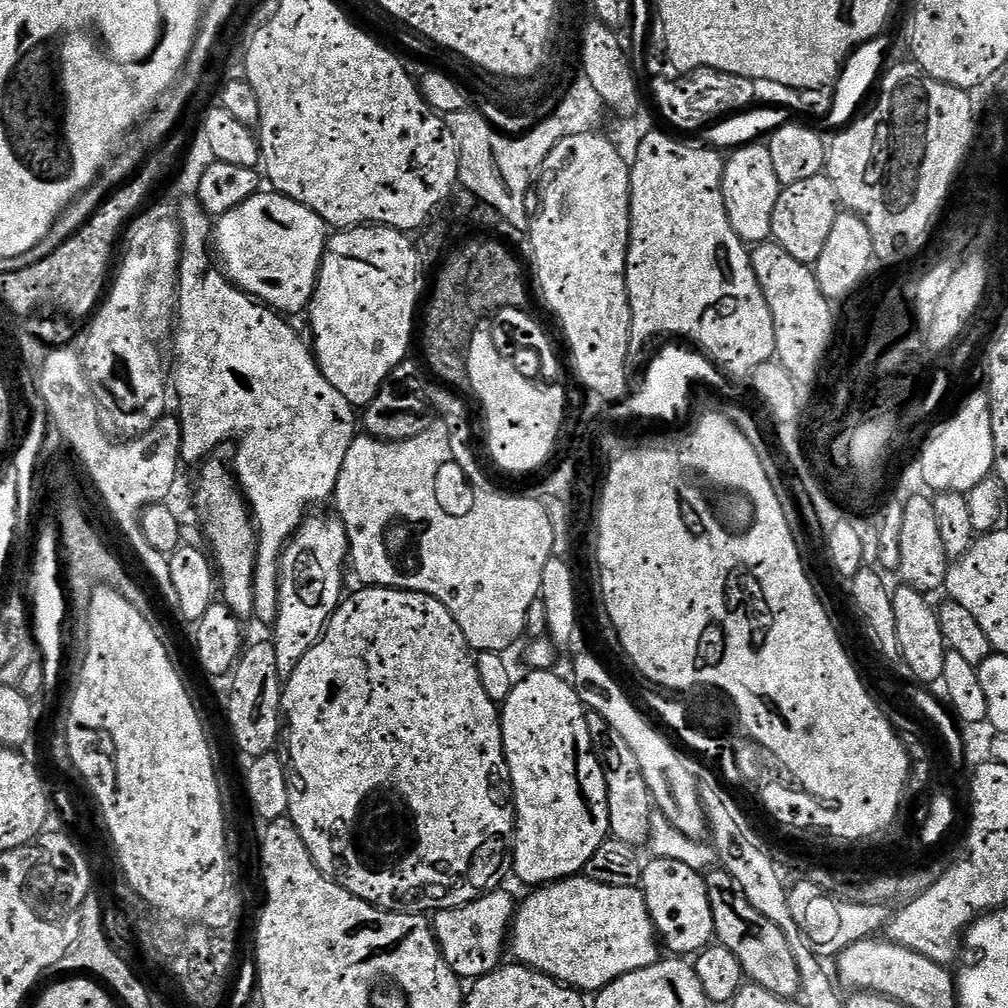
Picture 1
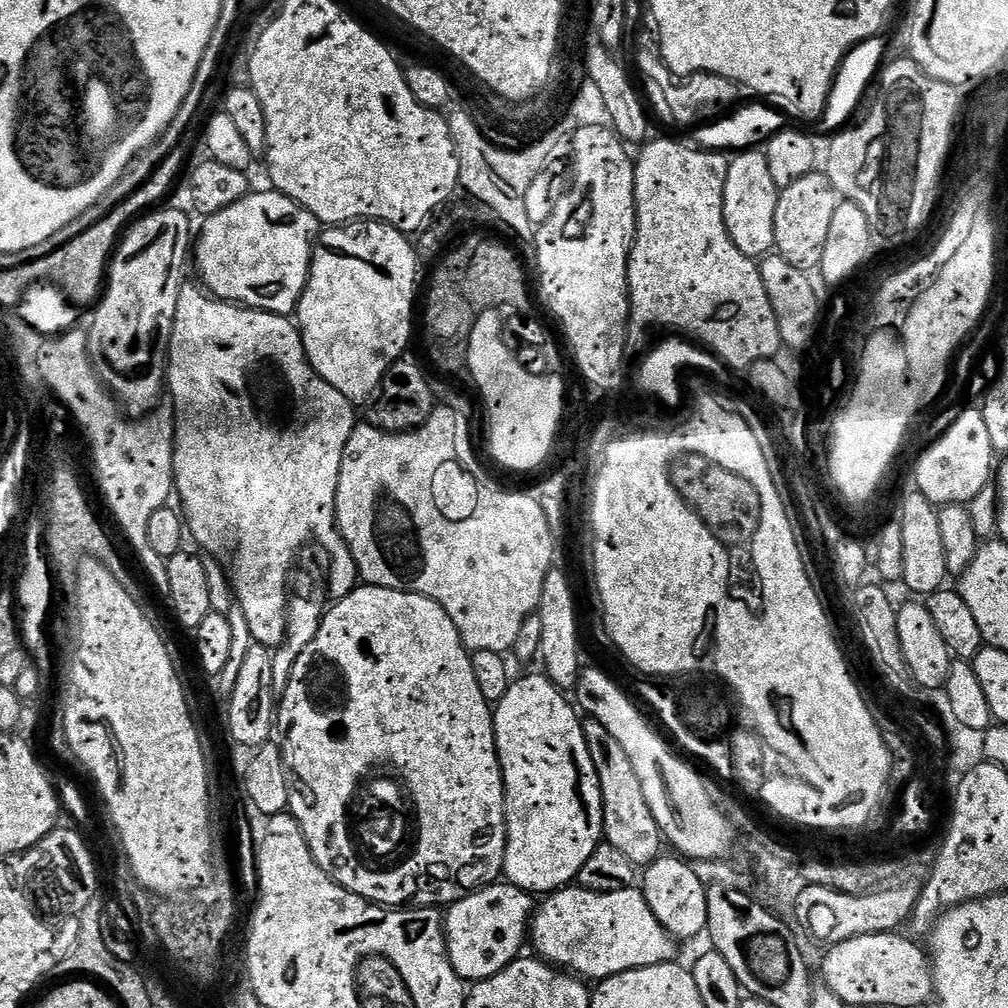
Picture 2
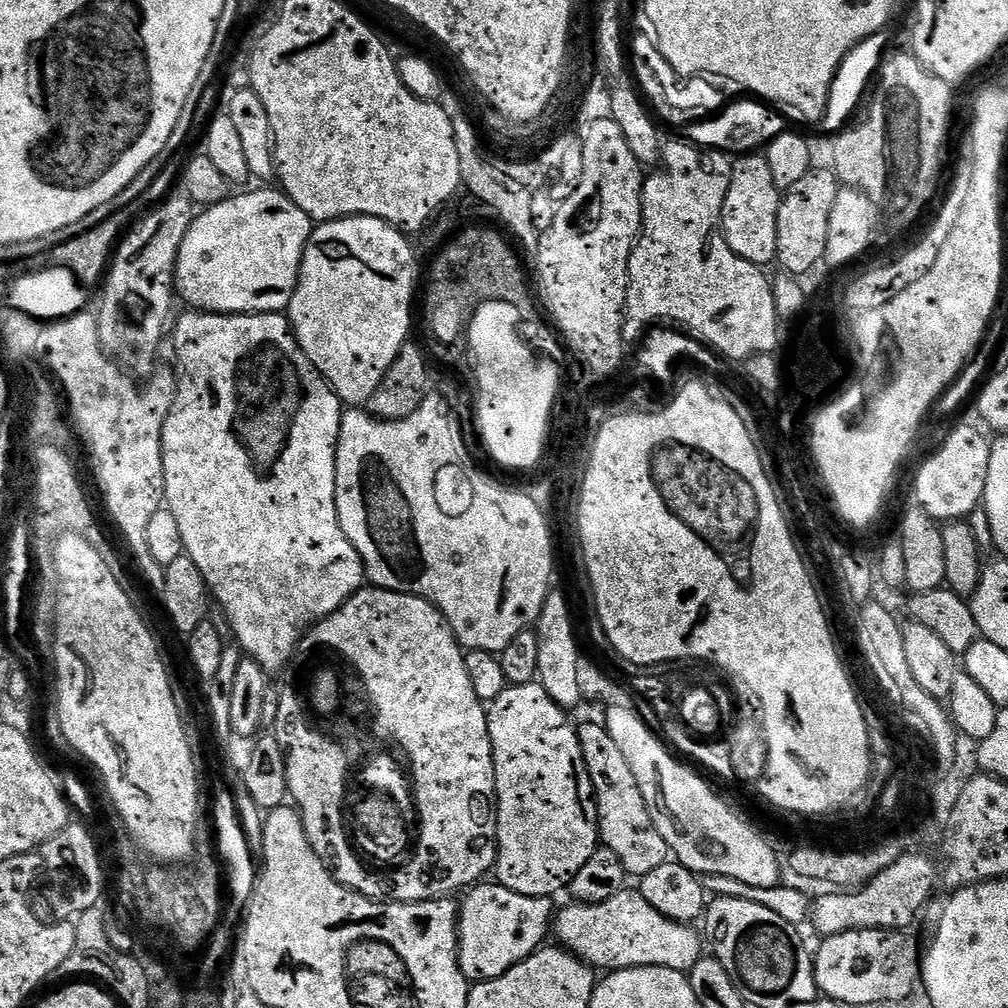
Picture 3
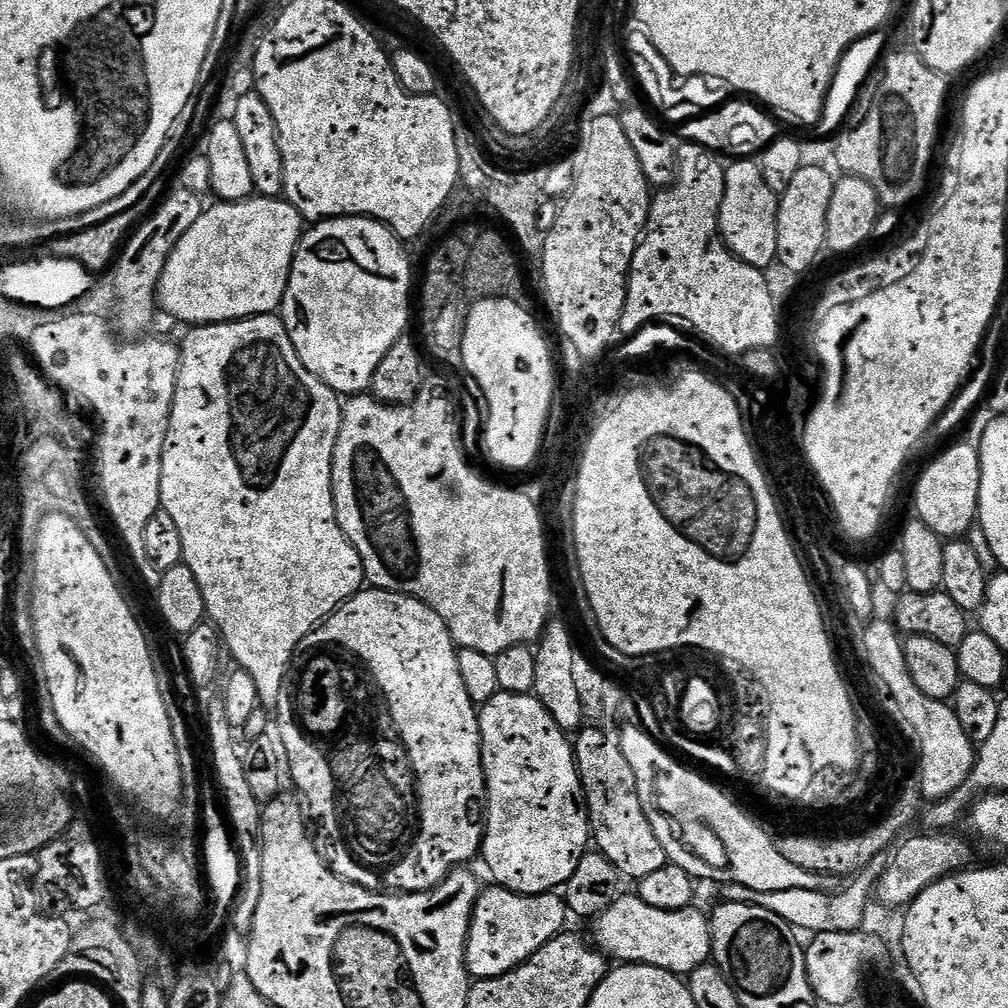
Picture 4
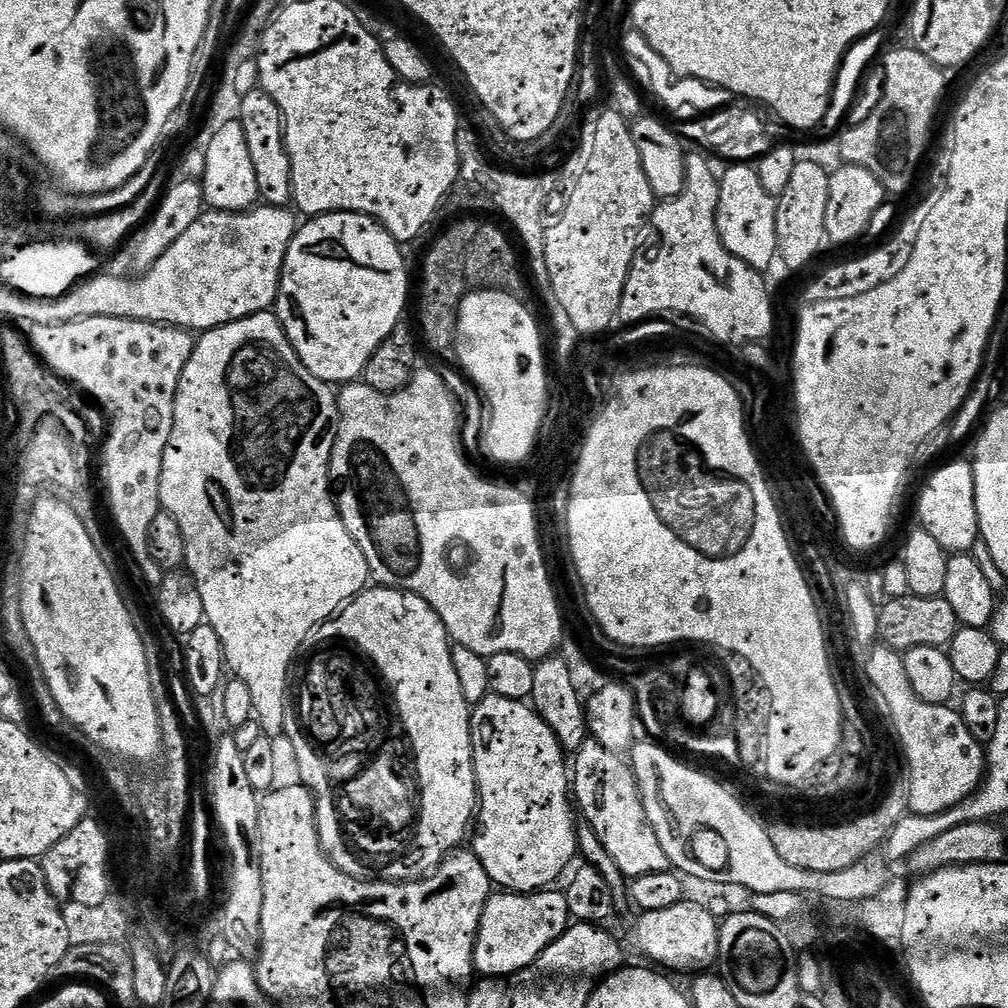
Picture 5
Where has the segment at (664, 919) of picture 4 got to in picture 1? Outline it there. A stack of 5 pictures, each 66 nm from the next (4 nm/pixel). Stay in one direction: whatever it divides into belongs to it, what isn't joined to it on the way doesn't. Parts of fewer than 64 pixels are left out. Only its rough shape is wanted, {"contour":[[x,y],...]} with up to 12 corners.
{"contour":[[537,887],[510,952],[595,994],[661,959],[640,888]]}

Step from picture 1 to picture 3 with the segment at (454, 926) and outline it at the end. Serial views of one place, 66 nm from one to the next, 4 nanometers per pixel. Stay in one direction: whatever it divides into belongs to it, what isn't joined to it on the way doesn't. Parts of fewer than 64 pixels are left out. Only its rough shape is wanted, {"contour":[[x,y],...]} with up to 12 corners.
{"contour":[[480,882],[458,904],[469,982],[493,980],[550,936],[553,901]]}

